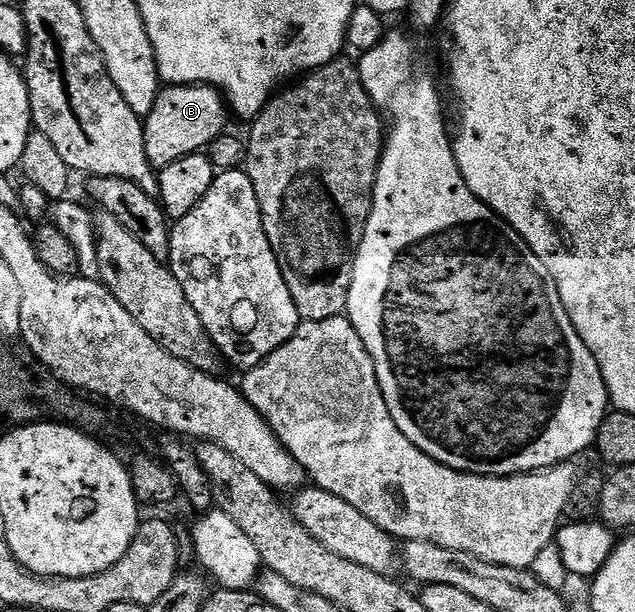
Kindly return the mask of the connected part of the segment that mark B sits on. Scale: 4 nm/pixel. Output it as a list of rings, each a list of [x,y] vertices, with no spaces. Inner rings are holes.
[[[174,84],[161,87],[150,114],[143,117],[146,154],[159,170],[195,152],[204,152],[214,138],[225,135],[224,119],[230,116],[220,89],[210,84]]]

